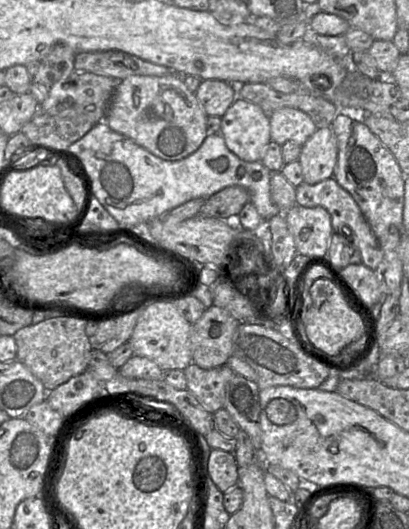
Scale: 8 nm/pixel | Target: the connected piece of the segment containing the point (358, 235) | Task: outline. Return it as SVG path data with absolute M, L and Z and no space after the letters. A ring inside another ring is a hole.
M334 177L314 185L304 182L296 187L296 204L304 207L320 206L325 208L331 215L333 232L345 235L359 248L364 265L372 270L378 269L383 260L383 251L380 244L357 202L348 191L340 186Z

